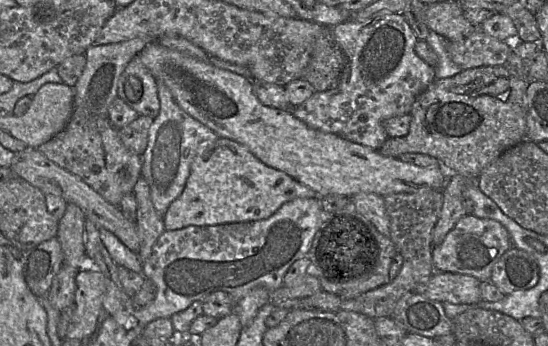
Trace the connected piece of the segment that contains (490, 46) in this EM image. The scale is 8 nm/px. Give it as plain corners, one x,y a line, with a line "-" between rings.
480,29
463,41
448,42
447,50
451,60
463,70
504,66
513,52
513,48
506,42

